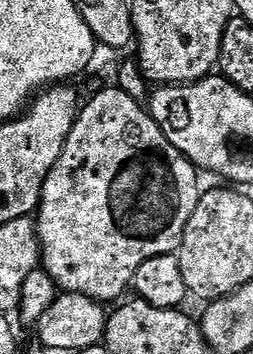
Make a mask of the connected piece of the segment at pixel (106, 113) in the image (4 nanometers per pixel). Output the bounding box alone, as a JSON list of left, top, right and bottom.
[35,87,202,303]

